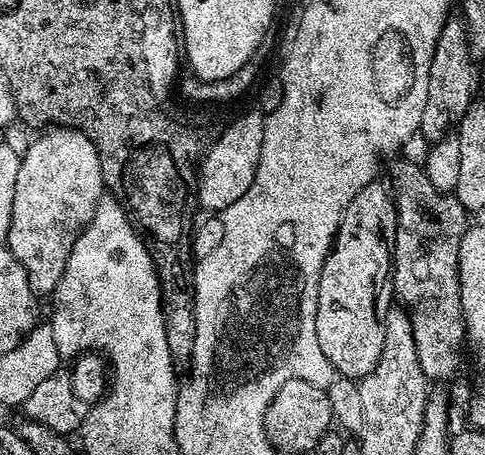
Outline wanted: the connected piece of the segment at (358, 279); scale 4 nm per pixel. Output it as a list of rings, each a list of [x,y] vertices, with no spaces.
[[[376,182],[365,186],[365,190],[361,190],[361,194],[357,194],[357,198],[353,198],[353,202],[349,202],[349,206],[343,212],[343,217],[339,223],[339,229],[335,235],[335,243],[331,246],[331,252],[327,256],[325,266],[321,270],[321,282],[317,290],[317,342],[321,342],[321,350],[325,353],[325,358],[329,358],[331,365],[335,367],[336,373],[340,377],[362,378],[368,376],[377,366],[377,362],[381,358],[381,350],[385,346],[385,330],[383,329],[383,316],[381,308],[379,312],[379,304],[375,301],[375,296],[379,296],[383,292],[382,284],[388,283],[389,277],[393,272],[393,240],[395,235],[395,227],[399,221],[399,215],[395,212],[394,195],[386,187],[381,186],[382,183]]]

